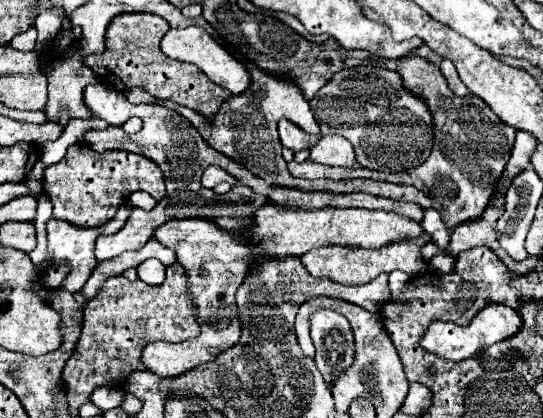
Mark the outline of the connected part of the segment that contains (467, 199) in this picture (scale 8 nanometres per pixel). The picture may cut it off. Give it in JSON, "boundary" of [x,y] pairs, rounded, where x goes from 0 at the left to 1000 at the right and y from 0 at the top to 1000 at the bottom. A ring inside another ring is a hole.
{"boundary":[[[744,134],[733,144],[711,144],[711,163],[729,167],[744,187],[744,206],[759,215],[766,230],[781,234],[792,254],[792,268],[803,297],[803,325],[799,325],[803,344],[792,378],[781,388],[777,411],[762,407],[762,416],[748,416],[748,411],[715,416],[715,411],[685,411],[663,397],[652,397],[641,407],[641,402],[611,402],[611,397],[597,397],[597,392],[582,392],[567,383],[560,392],[534,388],[530,392],[534,416],[549,426],[567,426],[567,431],[681,426],[681,431],[703,431],[703,435],[726,435],[726,440],[759,440],[799,478],[796,498],[810,502],[814,526],[825,550],[836,550],[840,541],[855,531],[880,526],[891,512],[913,455],[913,440],[932,402],[950,311],[943,301],[932,301],[884,234],[869,225],[862,225],[858,234],[840,230],[825,211],[818,182],[810,182],[810,167],[796,148],[785,148],[781,139]]]}

